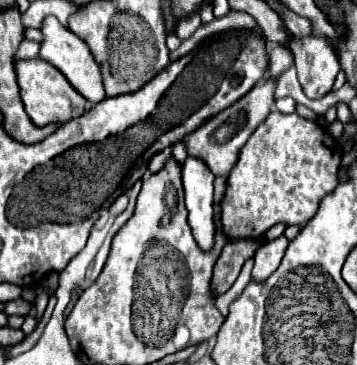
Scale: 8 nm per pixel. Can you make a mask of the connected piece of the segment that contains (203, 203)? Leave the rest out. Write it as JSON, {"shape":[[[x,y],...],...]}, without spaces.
{"shape":[[[187,158],[181,168],[185,206],[189,212],[189,226],[197,246],[203,252],[211,252],[215,244],[213,224],[213,178],[211,170],[197,158]]]}

